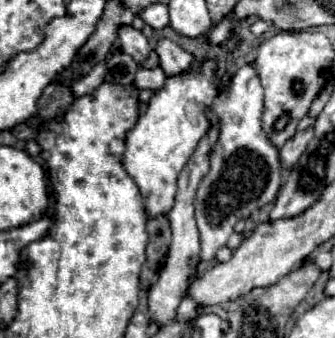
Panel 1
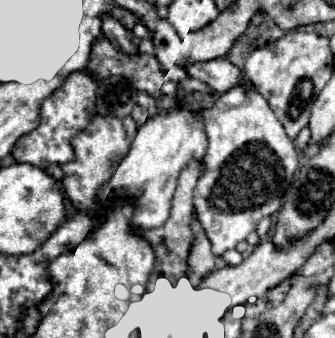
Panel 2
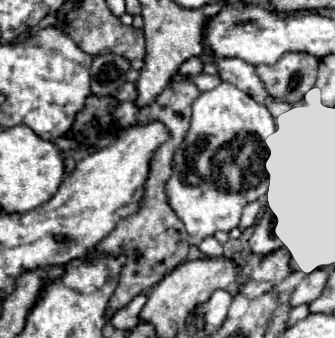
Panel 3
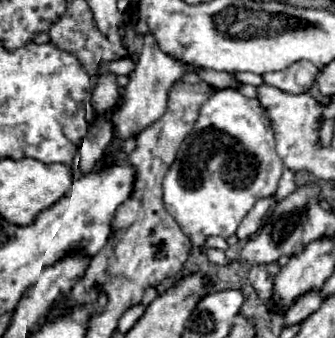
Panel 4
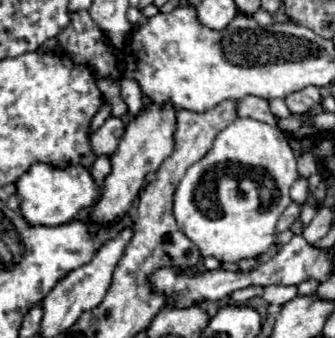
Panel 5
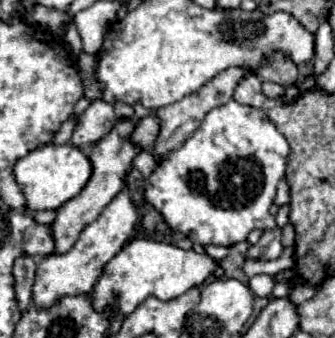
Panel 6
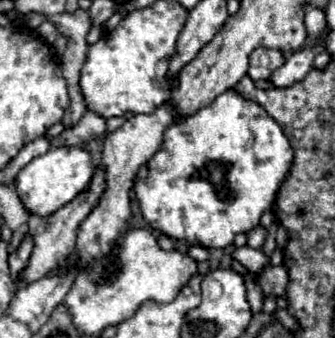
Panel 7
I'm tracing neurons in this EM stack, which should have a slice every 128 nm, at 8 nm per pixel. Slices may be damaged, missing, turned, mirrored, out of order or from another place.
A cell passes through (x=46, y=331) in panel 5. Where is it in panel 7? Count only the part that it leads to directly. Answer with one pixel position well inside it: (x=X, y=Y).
(x=124, y=152)

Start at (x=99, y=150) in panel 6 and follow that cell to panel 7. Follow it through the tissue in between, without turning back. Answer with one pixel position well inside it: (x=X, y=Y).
(x=53, y=240)

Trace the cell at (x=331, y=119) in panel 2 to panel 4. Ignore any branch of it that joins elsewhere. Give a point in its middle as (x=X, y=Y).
(x=331, y=82)

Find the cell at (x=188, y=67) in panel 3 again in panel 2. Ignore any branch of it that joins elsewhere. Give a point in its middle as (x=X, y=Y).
(x=106, y=62)

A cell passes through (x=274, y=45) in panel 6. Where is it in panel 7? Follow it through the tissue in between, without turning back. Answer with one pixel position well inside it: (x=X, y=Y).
(x=126, y=72)

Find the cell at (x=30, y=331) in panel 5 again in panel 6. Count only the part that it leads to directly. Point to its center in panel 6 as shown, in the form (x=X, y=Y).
(x=24, y=271)

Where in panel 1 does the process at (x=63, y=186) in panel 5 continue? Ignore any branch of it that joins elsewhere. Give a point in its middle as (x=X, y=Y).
(x=7, y=188)

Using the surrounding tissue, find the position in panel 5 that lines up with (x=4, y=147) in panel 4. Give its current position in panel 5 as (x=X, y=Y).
(x=20, y=160)

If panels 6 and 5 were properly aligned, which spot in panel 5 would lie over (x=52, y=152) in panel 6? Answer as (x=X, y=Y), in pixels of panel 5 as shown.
(x=66, y=168)

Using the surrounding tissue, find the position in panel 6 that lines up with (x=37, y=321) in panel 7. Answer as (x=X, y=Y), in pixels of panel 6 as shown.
(x=38, y=316)

